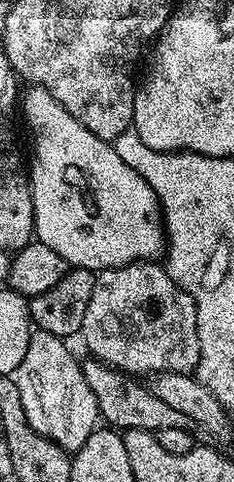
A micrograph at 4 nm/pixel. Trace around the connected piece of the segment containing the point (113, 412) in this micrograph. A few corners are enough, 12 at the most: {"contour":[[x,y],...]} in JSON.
{"contour":[[95,358],[82,364],[100,420],[116,430],[185,430],[202,446],[206,427],[178,414]]}

